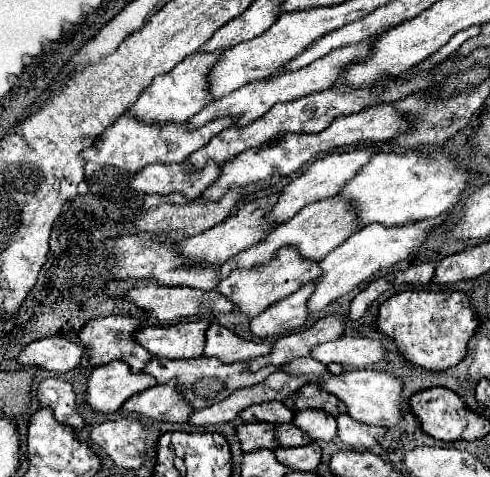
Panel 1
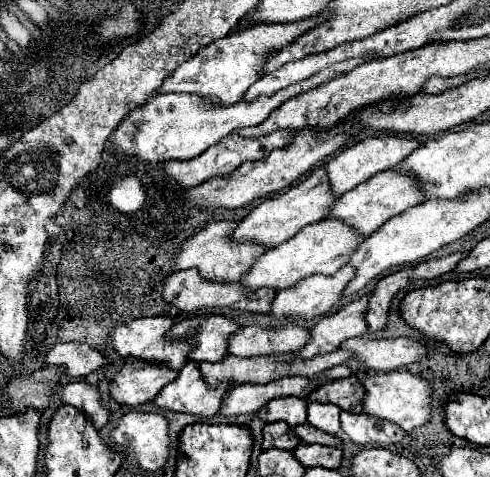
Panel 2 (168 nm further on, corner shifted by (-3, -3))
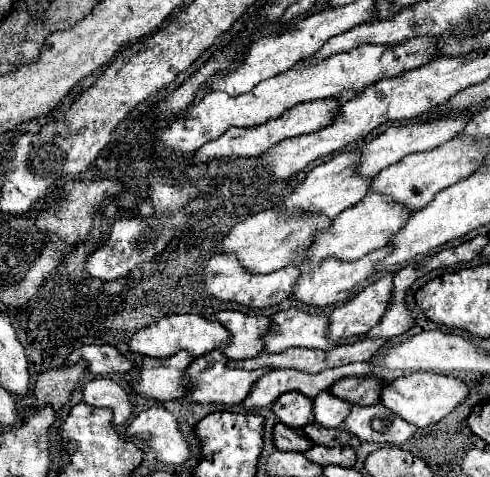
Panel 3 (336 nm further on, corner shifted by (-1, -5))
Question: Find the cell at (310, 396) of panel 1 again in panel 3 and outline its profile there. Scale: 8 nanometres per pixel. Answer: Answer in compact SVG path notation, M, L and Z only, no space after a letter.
M369 376L369 378L341 378L337 380L329 392L341 400L347 400L349 404L359 406L371 406L379 402L379 390L383 386L383 380Z

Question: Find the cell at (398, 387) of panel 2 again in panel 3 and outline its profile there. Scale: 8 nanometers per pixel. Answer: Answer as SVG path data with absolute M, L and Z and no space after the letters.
M413 372L407 376L399 376L393 382L383 384L381 388L381 404L395 412L399 418L407 420L409 424L415 424L419 428L427 428L429 424L435 424L443 416L447 416L457 404L461 404L467 398L467 386L451 376L435 374L435 372Z

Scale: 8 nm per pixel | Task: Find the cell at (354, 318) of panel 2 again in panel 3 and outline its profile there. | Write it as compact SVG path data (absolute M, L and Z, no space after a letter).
M387 274L381 280L363 288L353 300L335 308L329 316L327 338L339 342L343 338L359 336L371 330L387 310L391 290L393 290L391 284L393 278L391 274Z

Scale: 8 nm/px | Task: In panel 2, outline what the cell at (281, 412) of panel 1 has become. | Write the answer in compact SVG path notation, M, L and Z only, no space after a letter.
M285 396L285 398L275 398L271 402L267 402L257 416L263 422L277 422L283 420L289 426L299 426L307 420L307 402L303 398L295 398L295 396Z

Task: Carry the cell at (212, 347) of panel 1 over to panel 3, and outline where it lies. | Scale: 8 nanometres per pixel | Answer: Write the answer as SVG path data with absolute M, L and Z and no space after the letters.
M291 308L271 316L271 328L263 336L265 352L285 352L289 348L317 348L329 350L331 342L325 338L327 316L313 316Z

